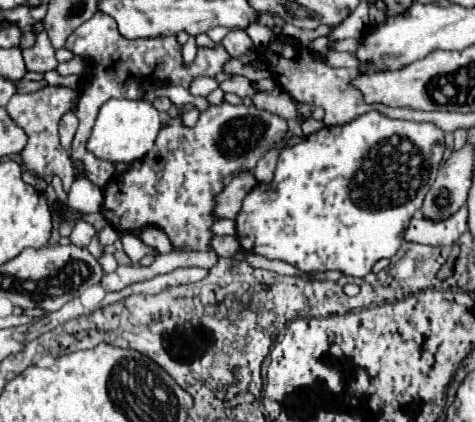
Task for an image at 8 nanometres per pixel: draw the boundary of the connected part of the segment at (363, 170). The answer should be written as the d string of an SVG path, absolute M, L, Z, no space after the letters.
M368 111L368 113L364 113L364 115L360 115L360 117L352 119L350 123L344 123L344 125L322 127L318 133L302 139L292 149L284 149L280 153L280 159L278 159L272 183L258 183L246 195L242 211L236 217L236 235L238 235L238 241L240 241L240 245L242 245L244 251L252 251L252 253L264 255L268 259L286 261L286 263L298 267L304 273L308 273L308 271L334 271L334 269L338 269L344 275L364 277L364 275L370 273L374 261L384 259L384 257L390 259L400 249L400 245L404 241L402 235L404 235L410 219L422 209L422 201L424 201L426 193L430 191L430 187L432 187L432 183L436 179L438 165L442 161L442 153L444 153L444 131L440 131L440 127L436 127L434 123L416 123L416 121L404 121L404 119L388 119L380 111Z

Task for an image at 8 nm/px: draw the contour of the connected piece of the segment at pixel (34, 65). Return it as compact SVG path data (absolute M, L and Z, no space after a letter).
M40 31L38 37L36 37L34 47L24 49L22 55L24 55L24 61L28 71L44 73L44 71L56 70L58 67L55 49L50 39L48 39L46 31Z

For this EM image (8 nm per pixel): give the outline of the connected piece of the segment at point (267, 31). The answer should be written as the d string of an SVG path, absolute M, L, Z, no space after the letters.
M254 23L254 25L246 27L246 31L248 31L250 39L254 41L254 45L256 45L258 49L268 47L268 43L274 39L274 31L272 31L270 27L266 27L266 25L260 25L260 23Z

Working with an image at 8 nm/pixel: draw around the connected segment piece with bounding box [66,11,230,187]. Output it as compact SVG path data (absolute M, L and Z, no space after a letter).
M100 11L94 13L92 19L88 19L86 23L82 23L80 27L76 27L72 31L72 35L66 41L66 49L70 49L74 55L90 59L88 79L86 79L86 85L82 87L82 91L80 91L80 101L78 101L78 107L76 107L76 117L80 121L80 127L76 131L74 143L72 143L70 159L74 163L74 169L76 169L78 161L84 163L84 171L88 171L88 179L92 179L92 183L96 183L98 187L104 187L104 183L114 175L116 165L106 161L106 159L92 155L86 149L86 141L90 137L98 109L108 99L114 99L114 97L142 99L142 83L150 83L150 81L154 81L156 87L160 87L162 81L168 81L170 85L182 85L182 87L188 89L188 85L194 77L200 77L200 75L214 77L216 73L222 71L222 65L230 59L228 53L224 51L224 47L218 45L216 49L198 49L194 63L190 67L184 67L180 45L176 43L176 37L128 41L128 39L120 37L120 33L116 29L116 21L110 15L104 15Z

